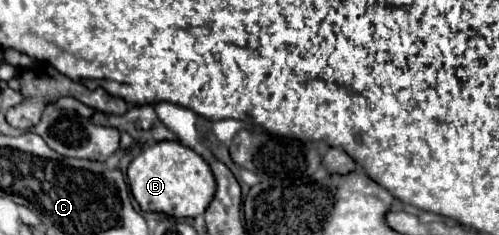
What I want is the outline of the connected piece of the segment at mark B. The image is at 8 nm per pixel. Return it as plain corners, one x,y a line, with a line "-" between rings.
178,141
154,143
134,157
128,165
128,183
142,211
164,213
176,219
202,215
216,191
214,175
208,163
194,149
184,147

